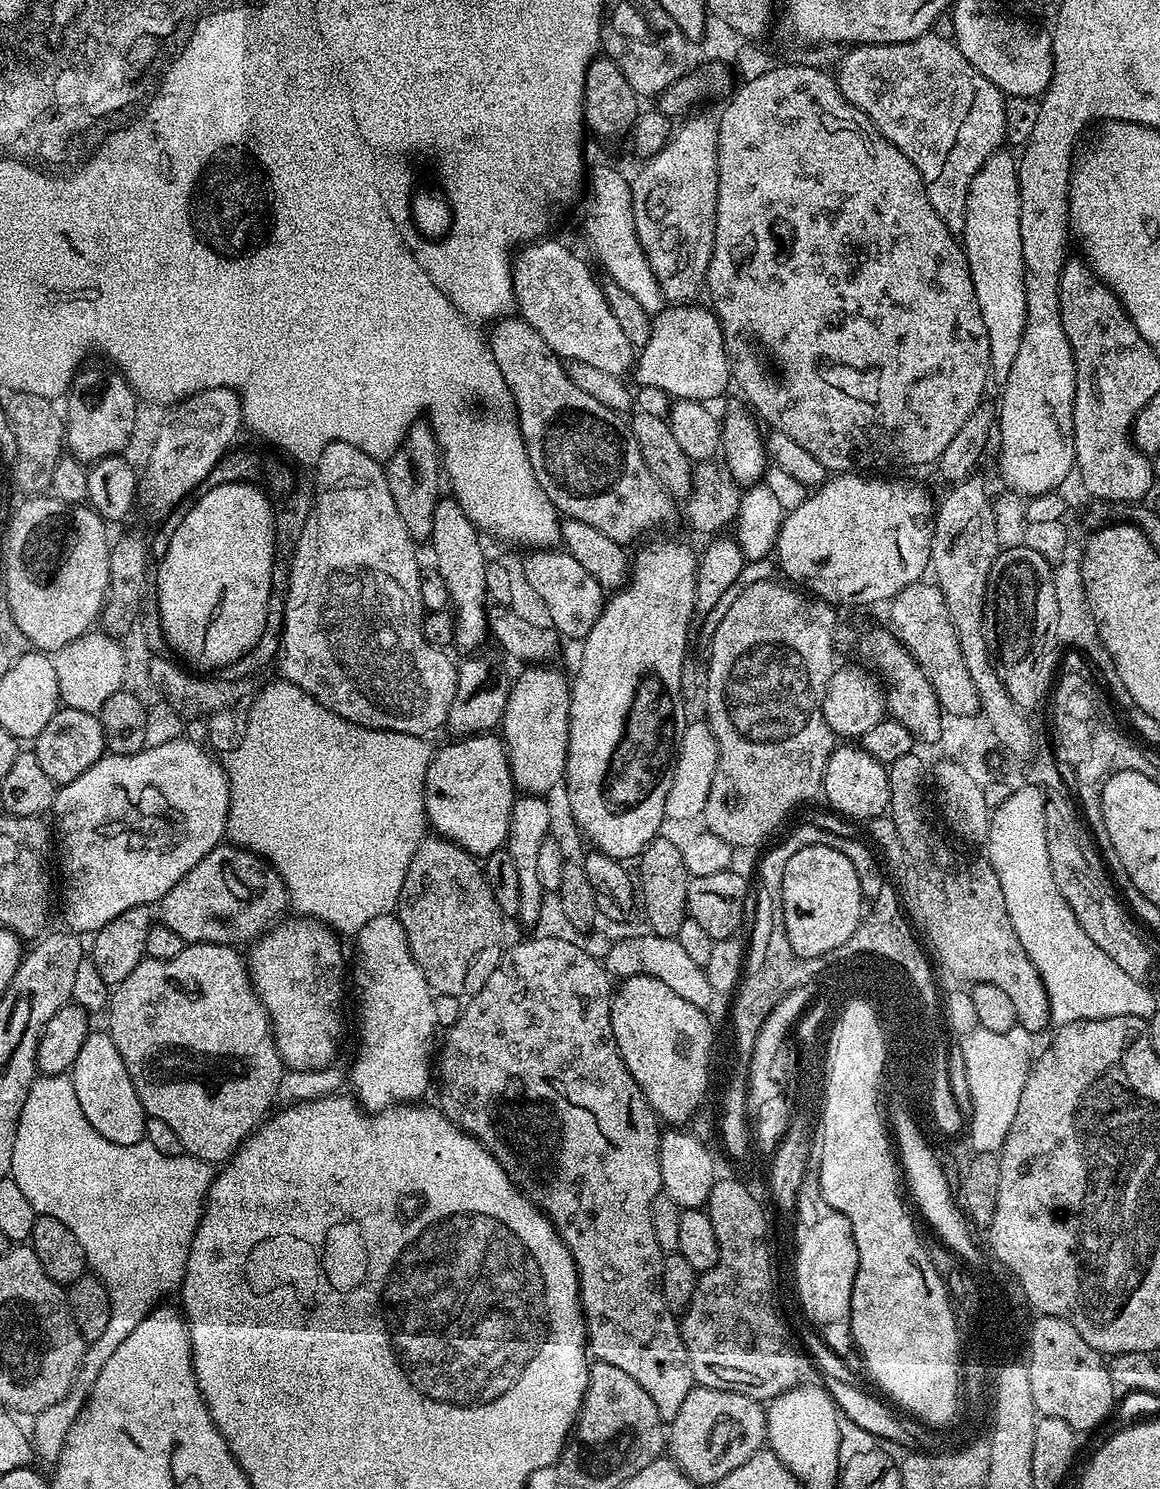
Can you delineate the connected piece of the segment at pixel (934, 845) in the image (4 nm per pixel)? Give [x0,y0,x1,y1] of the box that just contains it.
[887,751,1052,1034]

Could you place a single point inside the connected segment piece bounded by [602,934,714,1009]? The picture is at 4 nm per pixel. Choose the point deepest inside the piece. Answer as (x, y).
(663, 957)

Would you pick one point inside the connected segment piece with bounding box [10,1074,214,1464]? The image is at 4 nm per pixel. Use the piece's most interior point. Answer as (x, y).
(134, 1210)

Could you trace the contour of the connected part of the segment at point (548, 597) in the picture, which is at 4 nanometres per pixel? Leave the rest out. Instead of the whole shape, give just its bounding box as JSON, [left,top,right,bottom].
[521,549,606,641]

